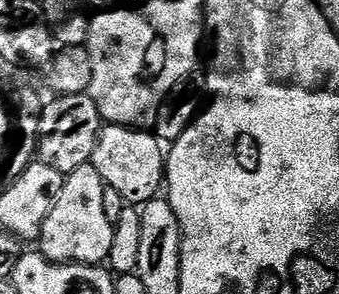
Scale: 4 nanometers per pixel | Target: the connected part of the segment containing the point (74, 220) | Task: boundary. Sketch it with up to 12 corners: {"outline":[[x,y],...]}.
{"outline":[[92,163],[66,176],[41,256],[108,262],[114,225]]}

